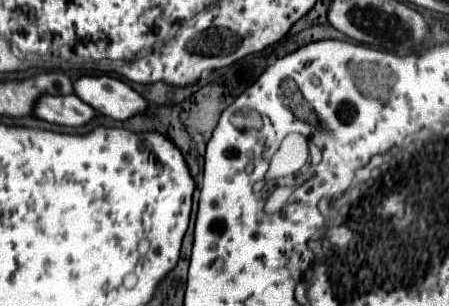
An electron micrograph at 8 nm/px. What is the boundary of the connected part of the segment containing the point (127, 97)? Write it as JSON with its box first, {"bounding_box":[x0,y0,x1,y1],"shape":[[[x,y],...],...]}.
{"bounding_box":[75,76,149,122],"shape":[[[81,76],[77,78],[75,82],[75,88],[77,88],[77,96],[87,102],[89,106],[93,106],[97,112],[101,112],[103,116],[109,116],[113,120],[119,120],[119,122],[125,122],[129,118],[133,118],[135,114],[143,114],[147,112],[149,104],[145,98],[141,98],[133,88],[129,88],[125,82],[117,80],[117,78],[111,78],[111,76]]]}

